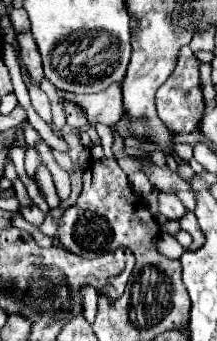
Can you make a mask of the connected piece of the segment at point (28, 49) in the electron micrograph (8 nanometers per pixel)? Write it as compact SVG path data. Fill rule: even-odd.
M23 32L17 38L19 38L19 46L21 46L21 58L23 58L25 66L29 68L29 74L33 76L33 80L39 82L43 78L43 66L41 66L37 44L35 44L31 32Z

